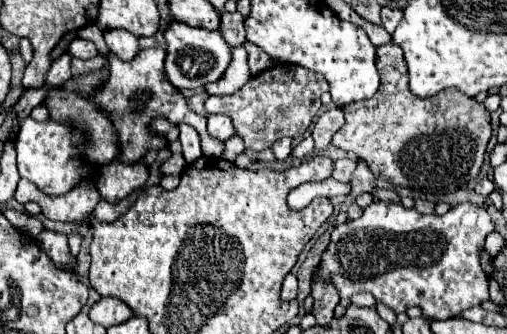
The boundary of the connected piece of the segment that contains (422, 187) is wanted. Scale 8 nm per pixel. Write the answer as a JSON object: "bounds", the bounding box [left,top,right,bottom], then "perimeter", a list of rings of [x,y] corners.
{"bounds":[332,44,490,194],"perimeter":[[[384,44],[376,48],[380,88],[374,98],[366,102],[352,102],[344,106],[346,124],[332,136],[332,144],[340,150],[354,152],[360,160],[368,164],[372,174],[380,180],[390,182],[392,186],[404,186],[424,194],[446,194],[464,188],[464,174],[478,174],[484,150],[490,140],[490,114],[474,98],[466,98],[458,88],[446,88],[434,98],[414,98],[406,86],[406,62],[402,62],[402,50],[398,46]]]}

